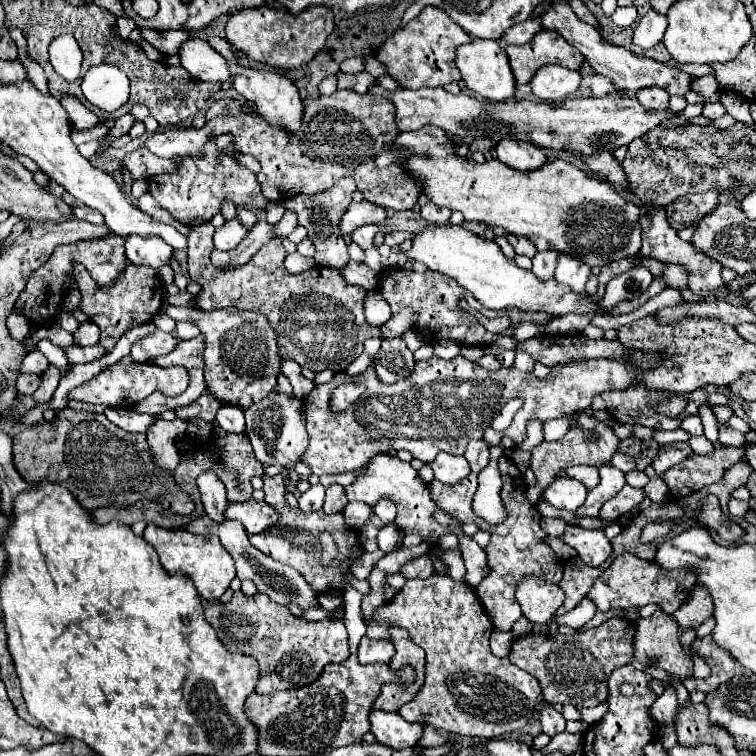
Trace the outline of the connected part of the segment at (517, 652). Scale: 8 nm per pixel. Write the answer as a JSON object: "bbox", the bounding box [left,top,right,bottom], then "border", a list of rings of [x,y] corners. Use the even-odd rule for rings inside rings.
{"bbox":[510,617,636,707],"border":[[[612,617],[606,623],[592,627],[578,635],[550,635],[550,633],[528,633],[518,637],[510,651],[510,661],[534,675],[544,691],[544,701],[550,705],[574,705],[594,707],[608,699],[608,677],[616,667],[634,661],[634,639],[636,625],[632,621]]]}

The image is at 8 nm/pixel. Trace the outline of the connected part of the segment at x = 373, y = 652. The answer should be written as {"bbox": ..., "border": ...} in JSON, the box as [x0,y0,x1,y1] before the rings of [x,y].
{"bbox":[358,637,394,665],"border":[[[368,637],[360,639],[358,645],[358,661],[362,665],[368,663],[390,663],[394,655],[394,647],[390,641],[368,641]]]}

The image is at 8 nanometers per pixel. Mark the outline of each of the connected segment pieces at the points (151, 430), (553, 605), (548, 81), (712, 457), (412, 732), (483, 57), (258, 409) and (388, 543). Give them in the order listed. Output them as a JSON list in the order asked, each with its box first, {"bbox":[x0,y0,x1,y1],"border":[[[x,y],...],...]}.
[{"bbox":[146,417,186,471],"border":[[[156,417],[156,421],[148,427],[146,437],[152,447],[152,455],[156,465],[174,471],[178,465],[178,451],[174,447],[174,441],[180,433],[186,433],[186,421],[166,421],[162,417]]]},{"bbox":[516,577,564,623],"border":[[[528,577],[520,581],[516,599],[522,607],[524,617],[528,617],[532,623],[548,623],[554,617],[556,609],[562,605],[564,591],[554,583]]]},{"bbox":[530,65,580,101],"border":[[[562,65],[540,67],[530,81],[532,93],[542,101],[562,101],[570,97],[580,85],[580,73]]]},{"bbox":[662,445,744,497],"border":[[[722,445],[706,455],[692,455],[686,461],[668,469],[662,479],[666,481],[672,497],[690,495],[706,485],[722,479],[726,469],[744,457],[742,447]]]},{"bbox":[370,711,422,749],"border":[[[370,711],[370,731],[376,735],[378,743],[392,749],[406,749],[416,745],[422,739],[422,725],[408,723],[398,713],[388,711]]]},{"bbox":[456,39,514,101],"border":[[[472,39],[466,45],[460,45],[456,49],[456,67],[462,73],[462,79],[466,87],[478,95],[482,95],[488,101],[506,101],[514,95],[514,75],[508,65],[508,57],[504,51],[504,45],[500,41],[490,39]]]},{"bbox":[246,393,308,471],"border":[[[272,393],[264,401],[246,409],[246,425],[254,455],[264,467],[280,465],[286,471],[292,471],[300,463],[300,455],[308,447],[308,433],[304,429],[304,411],[300,399],[290,399],[282,393]]]},{"bbox":[378,525,400,553],"border":[[[384,525],[380,531],[378,531],[378,545],[382,551],[390,553],[398,547],[398,541],[400,541],[400,529],[396,529],[396,525]]]}]

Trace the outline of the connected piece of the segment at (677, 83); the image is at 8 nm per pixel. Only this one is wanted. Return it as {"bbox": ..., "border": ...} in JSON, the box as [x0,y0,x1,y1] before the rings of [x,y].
{"bbox":[542,1,692,95],"border":[[[554,1],[552,9],[544,13],[542,23],[544,23],[546,29],[560,33],[570,45],[574,45],[574,47],[586,57],[588,65],[590,65],[596,73],[608,77],[608,79],[614,83],[616,89],[626,89],[626,91],[630,91],[630,93],[636,93],[636,91],[646,89],[646,87],[662,87],[662,89],[666,89],[670,95],[686,95],[686,93],[690,91],[690,81],[692,81],[690,75],[682,73],[682,71],[676,69],[676,67],[668,67],[668,65],[656,63],[656,61],[652,61],[652,59],[648,59],[648,57],[636,55],[636,53],[624,49],[622,45],[610,43],[610,41],[602,35],[602,31],[598,31],[598,29],[594,29],[592,25],[586,25],[584,21],[580,21],[580,19],[572,13],[570,5],[564,3],[564,1]]]}

